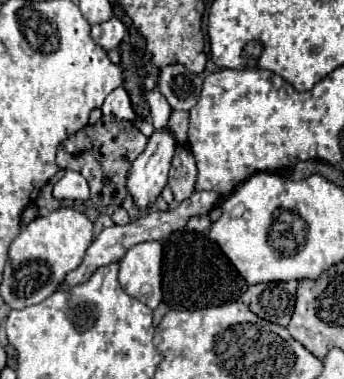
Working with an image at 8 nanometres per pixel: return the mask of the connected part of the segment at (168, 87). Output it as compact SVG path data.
M174 63L162 67L158 73L158 89L172 109L192 109L200 97L202 77L188 71L184 65Z

